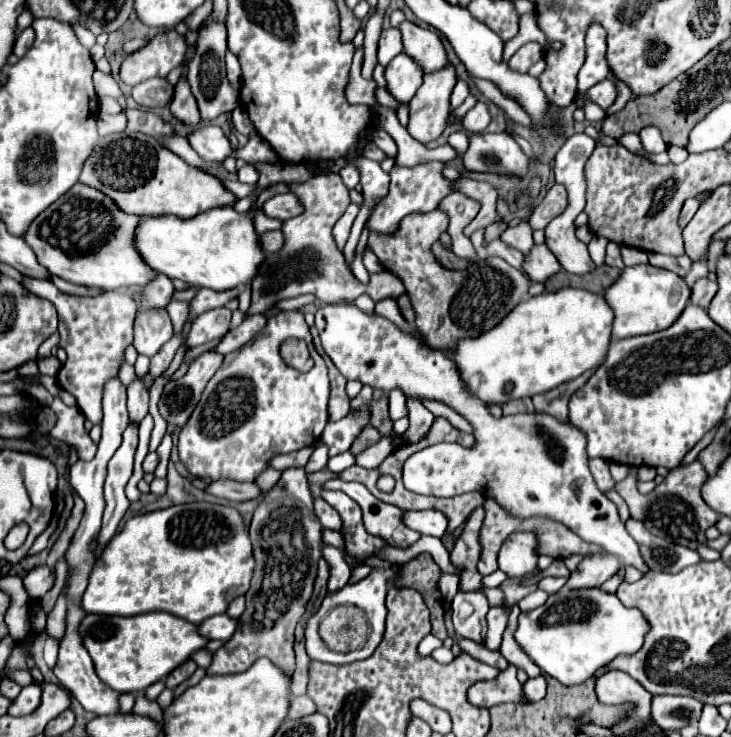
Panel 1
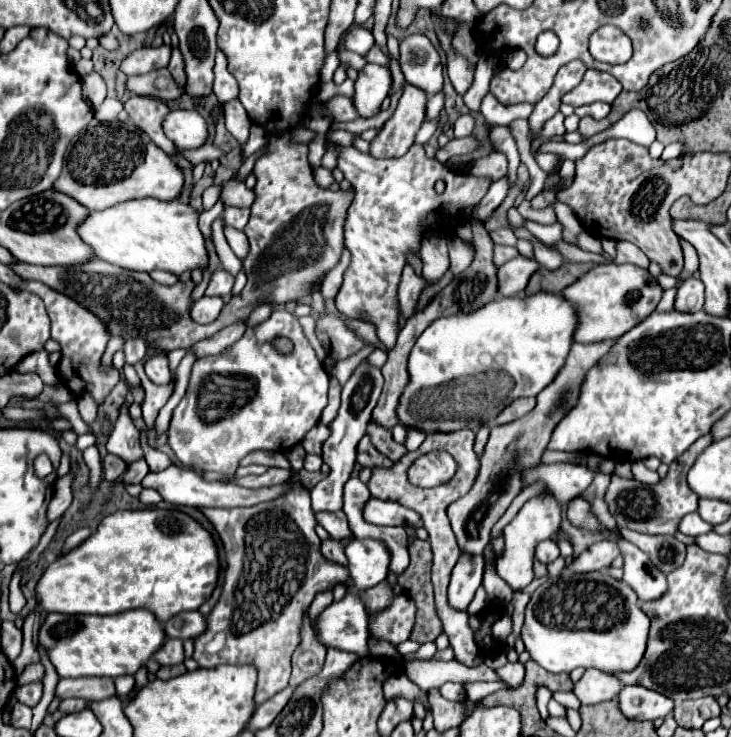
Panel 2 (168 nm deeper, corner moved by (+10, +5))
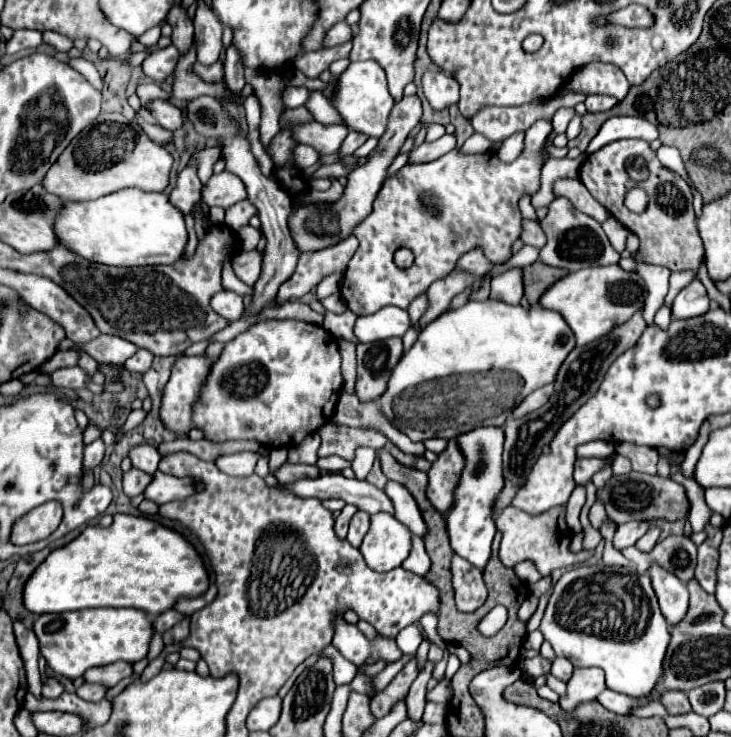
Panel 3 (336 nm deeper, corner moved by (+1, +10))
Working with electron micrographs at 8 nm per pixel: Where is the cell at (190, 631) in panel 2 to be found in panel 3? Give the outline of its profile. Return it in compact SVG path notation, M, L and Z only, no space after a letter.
M167 610L167 612L163 612L163 614L157 616L157 620L153 622L153 628L163 634L165 630L173 628L173 624L177 624L177 620L181 620L181 616L183 616L183 614L177 612L177 610Z

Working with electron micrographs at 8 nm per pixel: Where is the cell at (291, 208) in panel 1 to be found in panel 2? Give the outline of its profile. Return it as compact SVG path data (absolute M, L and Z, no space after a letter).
M228 181L222 185L222 199L226 205L234 205L234 207L252 207L256 195L252 189L248 189L244 183L238 183L236 181Z

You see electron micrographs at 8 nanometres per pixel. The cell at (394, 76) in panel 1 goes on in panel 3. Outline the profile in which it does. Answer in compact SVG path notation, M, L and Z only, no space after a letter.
M351 62L339 76L335 76L335 90L331 96L331 106L339 112L343 124L349 130L363 132L373 138L381 138L387 128L387 118L393 104L395 102L387 90L385 72L377 62Z

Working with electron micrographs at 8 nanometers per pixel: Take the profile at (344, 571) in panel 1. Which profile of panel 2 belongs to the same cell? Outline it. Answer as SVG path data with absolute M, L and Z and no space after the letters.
M320 591L320 593L314 597L312 605L310 605L310 621L314 621L332 601L334 601L332 591Z

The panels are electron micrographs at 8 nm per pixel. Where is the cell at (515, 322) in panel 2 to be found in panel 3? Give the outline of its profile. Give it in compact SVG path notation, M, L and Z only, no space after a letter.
M471 300L465 306L447 310L435 318L427 328L423 328L417 342L403 352L399 362L393 366L387 390L379 398L381 412L413 442L423 442L429 438L453 440L473 428L497 424L489 418L497 418L503 412L511 414L511 410L519 406L527 394L551 384L565 356L573 348L575 336L565 320L557 316L557 312L549 312L539 306L523 310L521 306L509 306L495 300Z

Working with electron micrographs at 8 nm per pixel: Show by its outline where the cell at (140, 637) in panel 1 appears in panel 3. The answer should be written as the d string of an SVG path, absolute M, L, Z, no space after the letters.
M91 608L91 610L81 610L81 612L63 612L63 614L53 614L53 616L37 616L33 622L33 632L39 640L39 652L47 660L47 666L65 678L79 678L85 674L85 670L95 668L95 666L105 666L117 660L125 662L137 662L147 656L149 650L149 640L153 636L153 622L145 618L143 612L137 610L125 610L125 608Z

